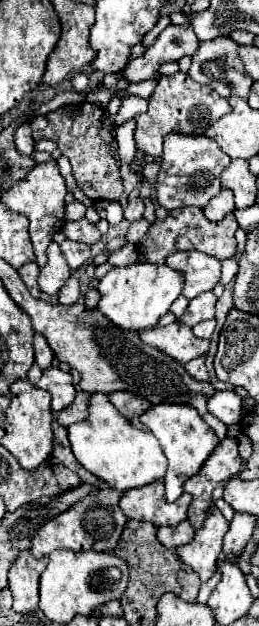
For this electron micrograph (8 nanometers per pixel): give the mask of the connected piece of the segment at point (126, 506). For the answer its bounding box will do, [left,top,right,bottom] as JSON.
[120,480,192,528]

